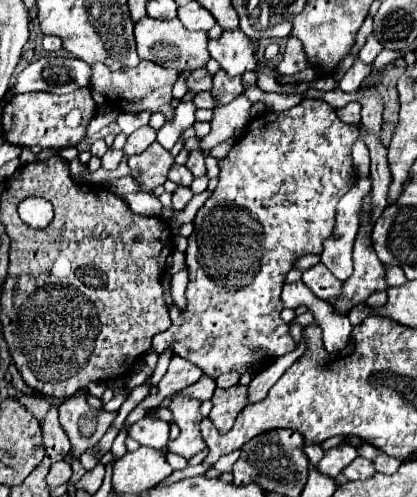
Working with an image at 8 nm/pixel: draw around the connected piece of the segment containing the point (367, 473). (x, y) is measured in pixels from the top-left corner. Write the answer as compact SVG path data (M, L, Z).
M360 456L342 470L342 474L346 476L346 480L366 480L366 478L370 478L374 472L376 472L376 470L374 470L372 462L366 460L366 458L360 458Z

